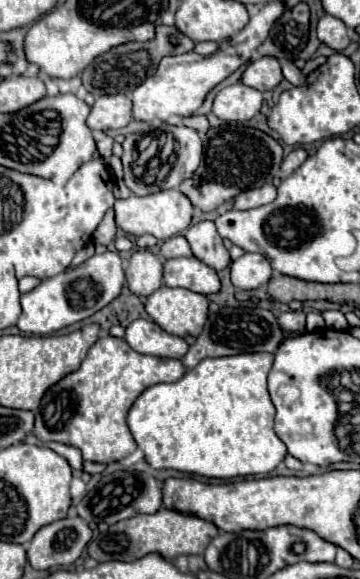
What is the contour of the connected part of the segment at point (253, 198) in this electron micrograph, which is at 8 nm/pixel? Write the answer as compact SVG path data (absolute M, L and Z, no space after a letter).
M268 183L264 187L240 193L234 199L234 209L254 209L254 207L260 207L260 205L268 205L274 199L276 199L276 187L272 183Z

